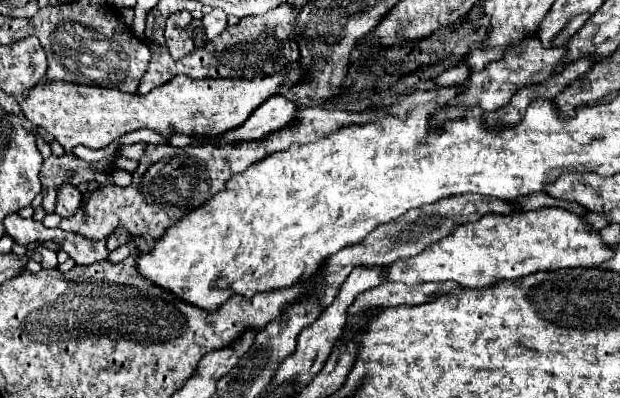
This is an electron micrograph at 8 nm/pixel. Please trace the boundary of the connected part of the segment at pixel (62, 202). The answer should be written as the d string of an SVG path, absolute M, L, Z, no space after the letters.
M72 184L60 186L58 196L56 196L56 214L60 214L62 218L74 214L74 210L78 210L80 200L82 200L82 194L78 192L76 186Z

